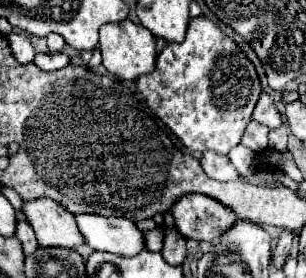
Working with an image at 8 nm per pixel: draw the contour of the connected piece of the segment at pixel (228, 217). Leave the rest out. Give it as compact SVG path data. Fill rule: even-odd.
M203 194L183 196L173 206L171 214L175 218L177 232L195 242L213 242L213 238L219 238L219 234L237 220L231 210Z

